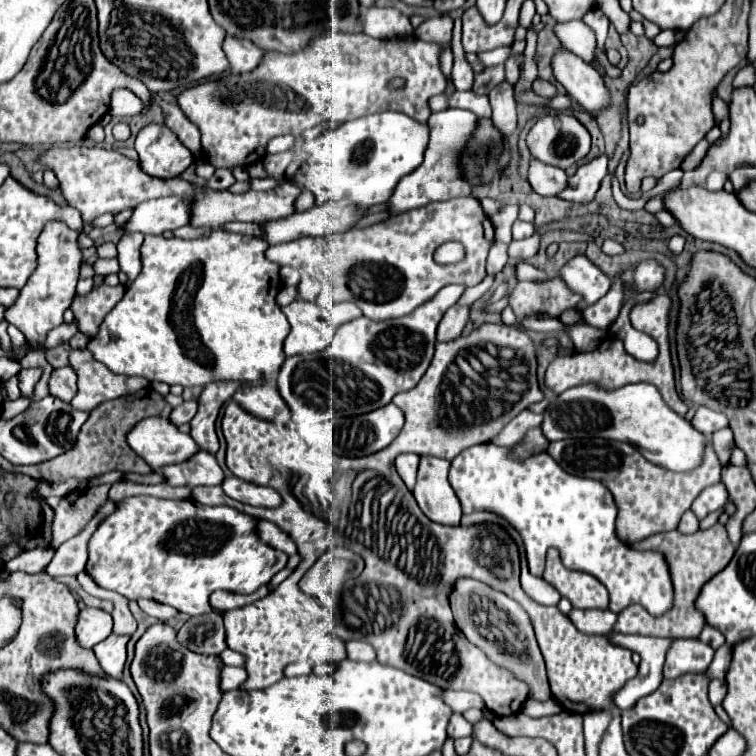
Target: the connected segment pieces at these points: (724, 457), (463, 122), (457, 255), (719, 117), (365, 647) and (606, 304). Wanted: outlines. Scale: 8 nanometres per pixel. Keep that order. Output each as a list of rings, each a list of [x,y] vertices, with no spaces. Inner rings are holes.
[[[729,428],[717,430],[717,432],[711,436],[711,442],[713,442],[713,448],[715,448],[715,454],[717,454],[719,462],[721,462],[723,466],[729,464],[731,448],[735,446],[735,444],[733,444],[733,432],[731,432]]]
[[[451,108],[451,110],[443,110],[441,112],[441,120],[439,120],[439,112],[429,116],[429,128],[431,128],[431,140],[429,146],[425,150],[425,160],[423,164],[407,174],[395,188],[393,196],[391,196],[391,212],[393,214],[401,214],[407,212],[411,208],[419,208],[425,206],[429,202],[437,202],[437,200],[451,200],[451,198],[459,198],[459,196],[469,196],[471,194],[471,184],[467,180],[463,180],[463,170],[459,156],[463,154],[463,148],[469,144],[475,128],[477,128],[479,118],[471,112],[471,110],[461,110],[461,108]]]
[[[447,242],[439,246],[435,252],[435,260],[439,264],[453,264],[453,262],[459,262],[461,258],[463,258],[463,246],[455,242]]]
[[[719,96],[713,98],[713,116],[715,116],[717,122],[723,122],[729,116],[729,108],[727,108],[727,104]]]
[[[347,642],[347,654],[349,654],[349,660],[355,660],[355,662],[371,662],[375,660],[375,650],[367,644],[367,642]]]
[[[617,276],[611,290],[601,300],[583,310],[583,320],[595,328],[607,330],[619,316],[621,304],[623,304],[623,280],[621,276]]]

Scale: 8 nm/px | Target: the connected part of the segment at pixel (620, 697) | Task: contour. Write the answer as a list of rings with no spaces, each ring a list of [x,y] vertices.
[[[613,634],[613,644],[623,646],[641,656],[639,674],[631,678],[619,692],[613,694],[613,702],[619,710],[631,708],[639,698],[655,692],[663,680],[663,662],[673,638],[647,638]]]

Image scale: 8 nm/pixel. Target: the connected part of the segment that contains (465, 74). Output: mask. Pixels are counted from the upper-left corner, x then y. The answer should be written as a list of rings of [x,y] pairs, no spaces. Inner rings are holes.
[[[458,18],[454,21],[452,31],[452,52],[454,57],[452,67],[452,82],[456,90],[470,90],[474,82],[474,72],[471,65],[465,60],[465,52],[461,44],[462,36],[462,19]]]

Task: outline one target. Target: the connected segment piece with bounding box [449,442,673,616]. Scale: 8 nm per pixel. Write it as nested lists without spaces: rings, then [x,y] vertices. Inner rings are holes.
[[[489,442],[465,448],[459,456],[455,456],[451,460],[449,484],[461,502],[463,514],[469,514],[471,510],[491,510],[491,512],[507,518],[523,538],[529,570],[533,576],[543,576],[545,554],[549,548],[557,548],[561,562],[569,570],[587,572],[605,584],[605,588],[609,590],[609,596],[611,596],[609,610],[621,612],[629,604],[641,604],[647,608],[649,614],[661,616],[663,612],[667,612],[667,608],[671,608],[673,584],[671,584],[671,576],[667,570],[667,562],[657,552],[631,550],[627,544],[623,544],[617,538],[617,534],[615,534],[617,506],[613,502],[611,492],[599,480],[569,476],[545,452],[539,456],[531,456],[521,464],[519,462],[521,460],[509,458],[509,448],[499,448]]]

